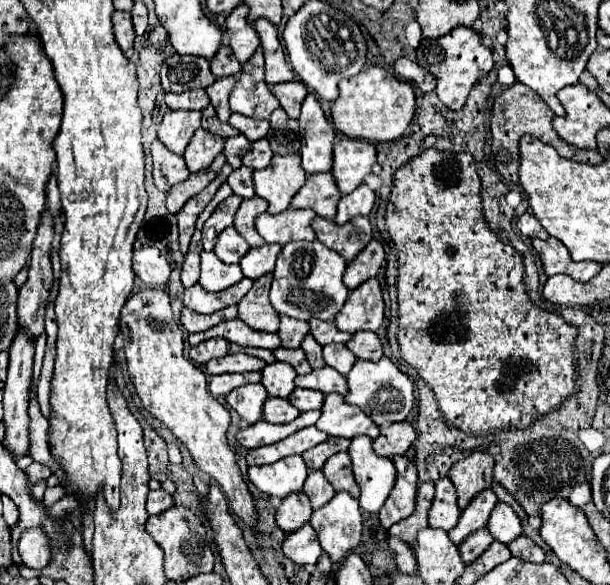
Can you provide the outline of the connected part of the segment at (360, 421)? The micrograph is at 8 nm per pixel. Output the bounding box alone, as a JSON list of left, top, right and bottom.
[315,393,379,439]

